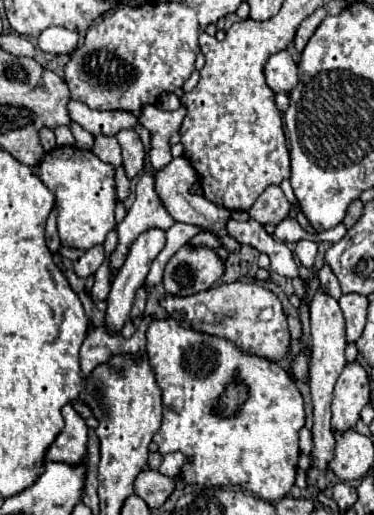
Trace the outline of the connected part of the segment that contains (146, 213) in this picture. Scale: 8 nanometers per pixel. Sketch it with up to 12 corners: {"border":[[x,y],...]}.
{"border":[[142,175],[136,201],[116,225],[118,245],[110,271],[122,267],[138,235],[176,221],[162,207],[154,177]]}

